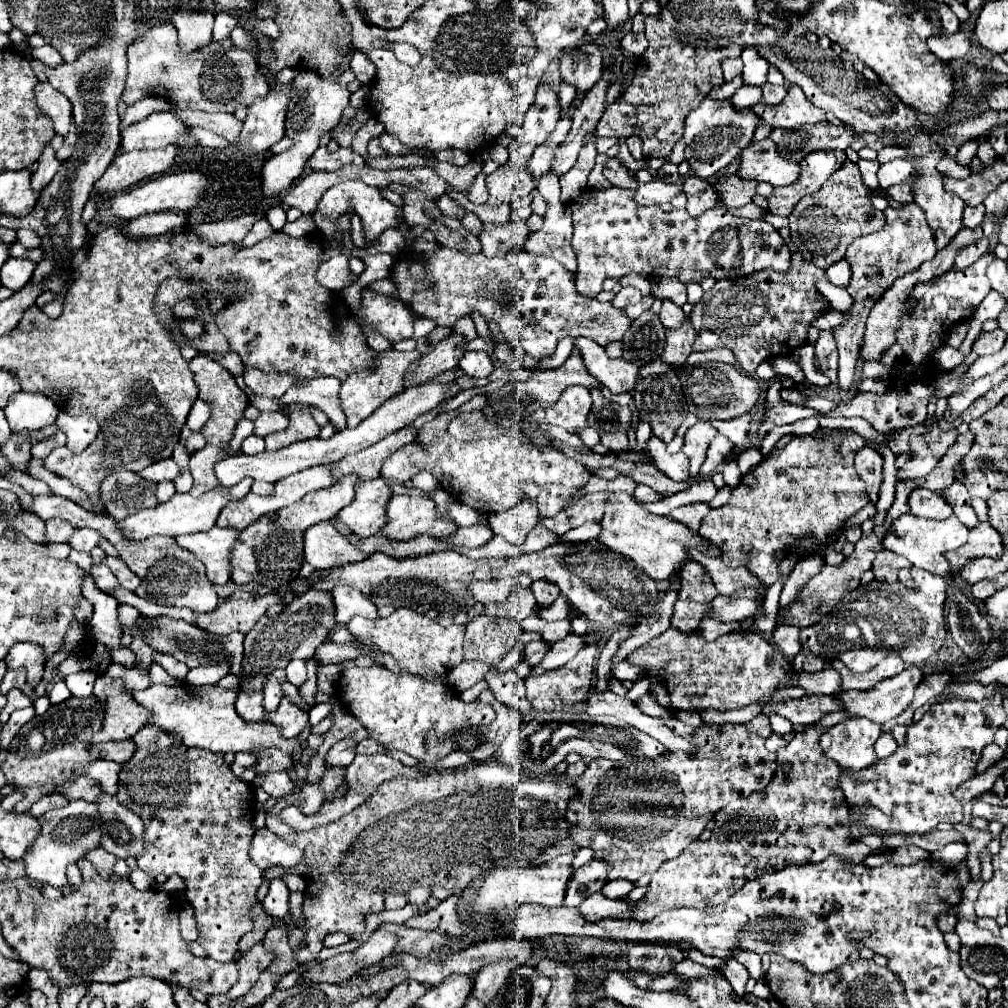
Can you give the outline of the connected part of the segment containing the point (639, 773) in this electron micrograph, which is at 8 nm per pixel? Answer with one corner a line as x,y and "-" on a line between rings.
757,715
749,723
702,724
699,727
683,725
674,717
659,720
674,734
695,743
695,753
667,751
657,759
593,759
585,773
575,781
579,797
573,797
571,805
567,805
565,821
569,825
569,837
579,847
593,849
593,859
605,861
611,867
609,877
639,877
641,873
647,873
647,869
659,869
663,861
679,857
681,851
701,835
719,809
733,799
763,791
775,773
775,753
765,747
765,739
771,733
771,723
765,715

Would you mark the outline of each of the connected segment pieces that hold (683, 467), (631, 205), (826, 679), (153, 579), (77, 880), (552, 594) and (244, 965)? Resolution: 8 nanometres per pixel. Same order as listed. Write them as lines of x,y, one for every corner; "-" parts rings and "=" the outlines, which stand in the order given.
657,437
649,439
649,455
659,471
669,475
673,481
689,481
689,461
685,453
667,453
665,443
=
587,189
573,203
573,251
577,255
577,291
587,297
597,297
607,277
621,279
627,273
641,273
649,277
677,277
681,283
701,283
705,277
715,279
739,279
759,269
775,269
785,273
791,263
791,251
779,231
755,219
745,219
729,213
725,207
715,205
699,217
691,217
685,209
663,211
661,207
645,207
633,201
631,189
=
823,667
821,671
815,671
815,673
799,673
793,685
803,687
809,693
833,695
841,691
841,675
833,667
=
147,537
143,539
143,579
135,591
139,597
167,607
187,607
197,613
209,613
217,607
217,593
205,575
203,563
185,549
179,549
173,537
=
71,863
71,865
67,867
67,879
69,879
69,883
67,883
67,887
63,889
65,893
71,893
71,891
75,891
75,887
81,885
81,871
77,869
77,863
=
545,579
533,581
531,589
533,589
533,595
535,595
537,603
541,603
541,605
553,603
557,599
557,595
559,595
559,587
553,585
553,583
549,583
549,581
545,581
=
257,943
249,951
245,951
243,957
237,961
239,981
233,985
233,989
227,993
227,997
237,999
237,997
245,995
253,987
253,983
259,979
259,973
265,971
273,959
275,959
275,953
265,949
263,943

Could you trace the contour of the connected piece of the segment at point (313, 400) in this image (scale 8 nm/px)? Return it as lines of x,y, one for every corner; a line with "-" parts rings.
315,377
311,381
293,385
279,399
269,399
269,397
263,399
259,397
259,393
251,389
247,389
247,397
249,397
249,403
259,411
279,411
291,403
311,405
323,411
333,423
345,427
345,413
341,411
341,405
339,405
339,387
341,387
341,381
335,377

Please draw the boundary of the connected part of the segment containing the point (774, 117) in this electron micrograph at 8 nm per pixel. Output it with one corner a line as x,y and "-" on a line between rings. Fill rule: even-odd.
797,85
787,87
787,95
779,105
765,105
763,101
759,101
753,111
761,115
761,121
765,125
771,127
797,127
803,123
825,121
823,111
813,107

